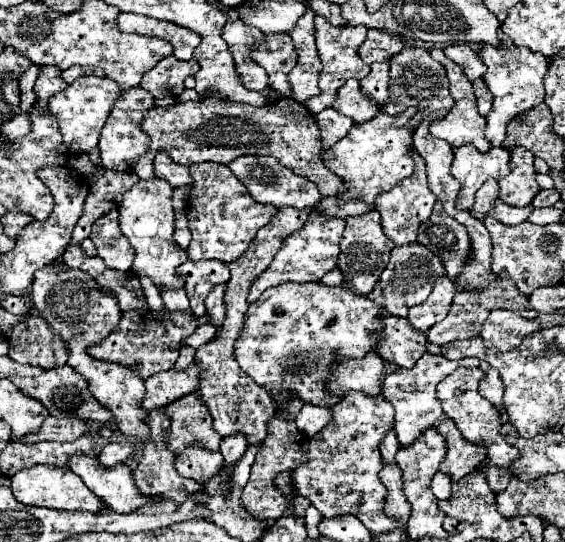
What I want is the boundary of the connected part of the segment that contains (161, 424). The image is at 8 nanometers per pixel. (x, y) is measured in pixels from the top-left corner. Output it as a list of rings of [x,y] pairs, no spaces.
[[[158,408],[158,410],[148,410],[144,420],[148,424],[148,428],[150,428],[150,438],[144,442],[144,454],[142,454],[140,462],[138,462],[138,468],[134,470],[134,484],[140,490],[140,494],[144,494],[144,496],[168,498],[174,504],[182,504],[182,502],[186,502],[186,498],[190,494],[200,490],[200,484],[190,480],[190,478],[178,476],[176,470],[174,470],[174,454],[170,454],[170,450],[168,450],[170,416],[166,414],[164,408]]]

